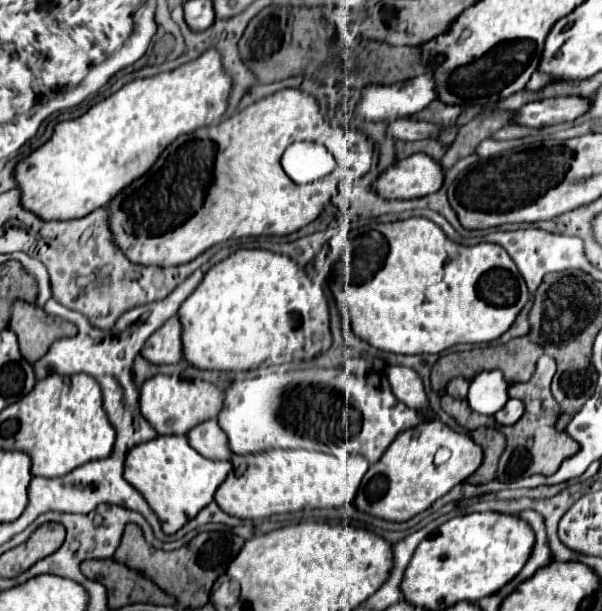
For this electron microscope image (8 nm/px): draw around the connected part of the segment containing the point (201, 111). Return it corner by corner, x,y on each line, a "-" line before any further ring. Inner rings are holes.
216,49
204,51
198,59
184,63
174,71
164,71
154,77
134,79
108,99
90,107
82,117
62,121
54,135
26,159
16,165
16,181
22,191
22,205
42,219
80,219
98,207
106,207
116,193
124,191
132,181
146,175
158,161
162,151
180,135
194,133
220,121
228,109
232,77
222,65

